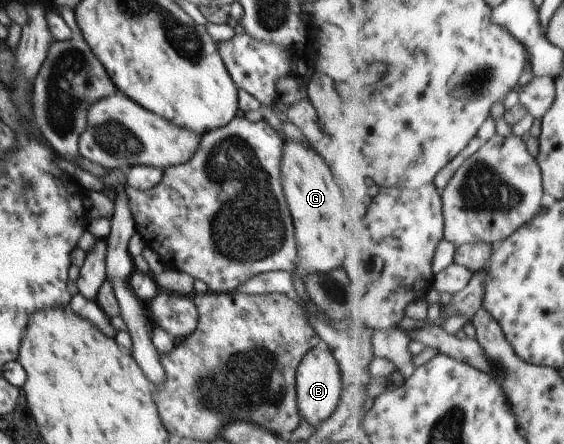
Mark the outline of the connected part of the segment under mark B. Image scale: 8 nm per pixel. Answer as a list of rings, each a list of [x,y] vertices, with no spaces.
[[[323,344],[314,347],[302,358],[296,372],[295,383],[302,422],[316,428],[334,413],[345,388],[334,353],[330,351],[330,347]]]

